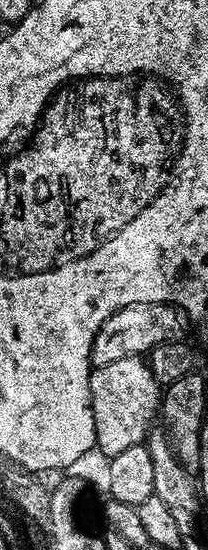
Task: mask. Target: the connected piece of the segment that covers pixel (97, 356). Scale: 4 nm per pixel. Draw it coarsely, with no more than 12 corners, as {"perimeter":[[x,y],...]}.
{"perimeter":[[133,303],[109,315],[91,364],[143,357],[184,340],[177,305]]}

